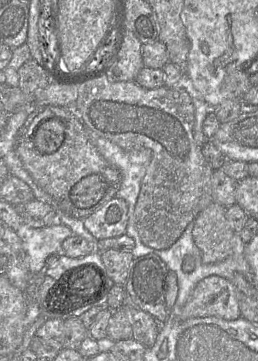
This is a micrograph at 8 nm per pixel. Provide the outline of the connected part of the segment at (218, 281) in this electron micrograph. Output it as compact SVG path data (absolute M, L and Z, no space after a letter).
M217 275L199 281L184 306L176 308L174 304L170 310L172 317L182 320L209 316L234 320L241 316L233 282Z

